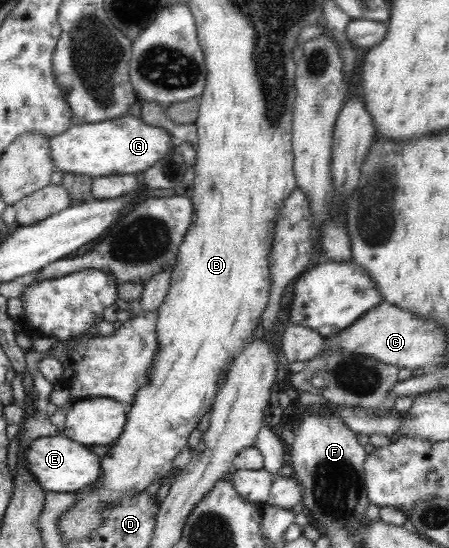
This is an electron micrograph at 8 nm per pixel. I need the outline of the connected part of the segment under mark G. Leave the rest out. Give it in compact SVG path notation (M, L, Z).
M129 113L110 120L70 125L66 132L50 140L50 157L56 172L84 174L92 179L100 176L135 175L145 172L154 162L174 148L172 135L164 128L144 123Z

